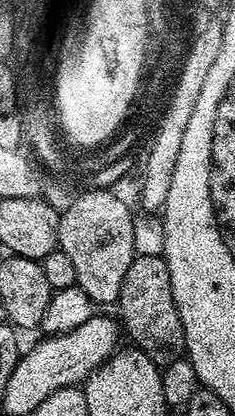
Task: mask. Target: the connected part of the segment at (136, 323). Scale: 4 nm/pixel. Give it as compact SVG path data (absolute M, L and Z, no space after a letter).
M163 255L140 256L130 265L122 293L118 300L120 307L119 322L133 344L147 353L158 365L164 365L171 355L185 354L184 330L178 317L178 305L174 305L174 293L170 285L170 269Z

